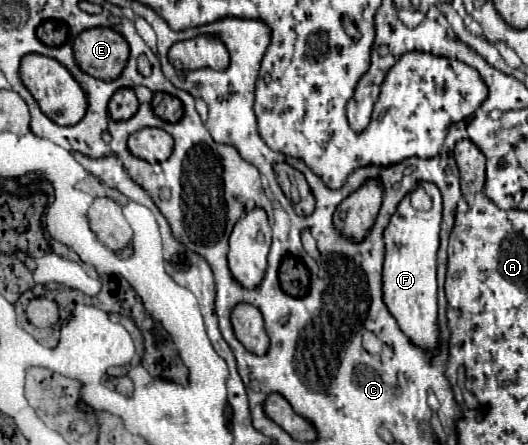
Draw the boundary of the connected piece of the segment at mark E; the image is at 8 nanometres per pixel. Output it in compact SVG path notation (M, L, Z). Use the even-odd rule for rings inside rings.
M89 28L73 40L75 62L99 80L115 80L129 58L129 44L111 28Z

